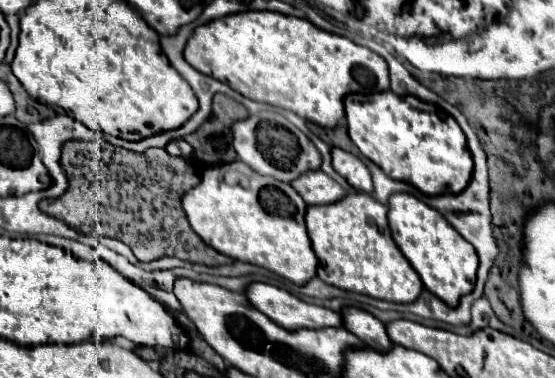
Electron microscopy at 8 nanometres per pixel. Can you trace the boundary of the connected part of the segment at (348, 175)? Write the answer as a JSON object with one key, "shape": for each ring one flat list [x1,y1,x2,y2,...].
{"shape":[[334,147,334,149,332,149,332,167,334,167,336,173,340,173,356,191,372,193,370,171,368,171,368,167,366,167,358,157,354,157,352,153]]}

